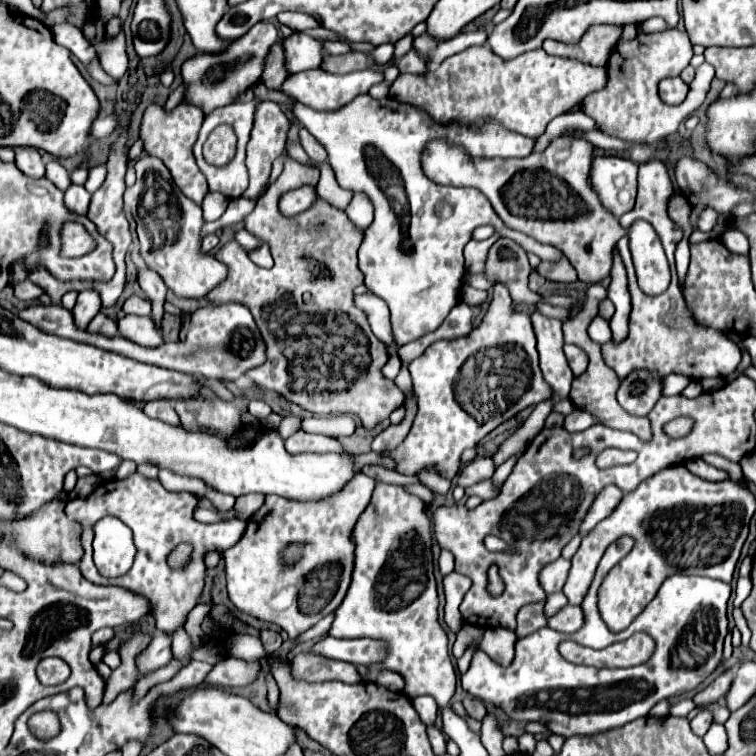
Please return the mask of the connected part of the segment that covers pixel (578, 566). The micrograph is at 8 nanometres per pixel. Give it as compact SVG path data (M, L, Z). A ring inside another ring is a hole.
M673 466L665 468L659 474L651 476L645 480L635 492L629 492L623 496L621 504L615 508L615 512L599 522L581 542L577 554L571 560L571 572L569 578L563 586L563 594L569 598L569 604L581 604L597 570L597 564L607 550L607 546L617 540L623 534L629 534L635 538L633 552L623 558L603 580L598 592L598 608L605 624L613 632L625 630L633 618L655 598L659 586L663 584L665 578L673 574L697 574L697 576L709 576L709 578L719 578L723 582L731 582L735 564L739 560L743 542L747 540L749 534L749 522L755 514L755 498L745 486L737 486L731 480L721 482L709 482L691 474L685 466ZM713 506L729 506L731 508L731 518L727 520L727 528L723 528L723 540L719 542L719 552L707 552L699 548L695 552L695 568L679 568L669 560L669 538L657 542L657 532L663 522L671 522L675 518L675 512L685 512L687 508L691 510L705 510Z

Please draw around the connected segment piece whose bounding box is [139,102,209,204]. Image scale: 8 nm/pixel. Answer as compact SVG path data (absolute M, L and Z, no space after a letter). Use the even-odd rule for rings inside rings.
M183 102L173 112L165 112L161 106L153 108L151 112L147 112L143 116L143 122L141 122L141 128L139 128L139 136L145 140L145 150L151 156L157 156L157 158L163 160L163 164L169 168L177 188L187 198L191 198L195 204L201 204L201 200L209 192L207 182L205 182L201 170L197 168L193 152L191 152L191 148L193 148L193 144L197 140L201 122L203 122L203 112L199 108L189 106L189 104Z

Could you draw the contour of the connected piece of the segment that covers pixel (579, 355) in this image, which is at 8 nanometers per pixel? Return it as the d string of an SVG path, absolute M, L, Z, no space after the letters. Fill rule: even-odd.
M565 344L565 354L567 354L567 360L569 360L569 366L571 366L573 374L581 376L587 370L587 362L589 362L587 354L573 344Z

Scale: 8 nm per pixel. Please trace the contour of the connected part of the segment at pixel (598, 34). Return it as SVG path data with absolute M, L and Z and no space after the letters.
M591 26L579 44L563 46L557 40L545 40L543 50L551 56L575 58L589 66L607 66L613 46L617 44L623 28L621 26Z

